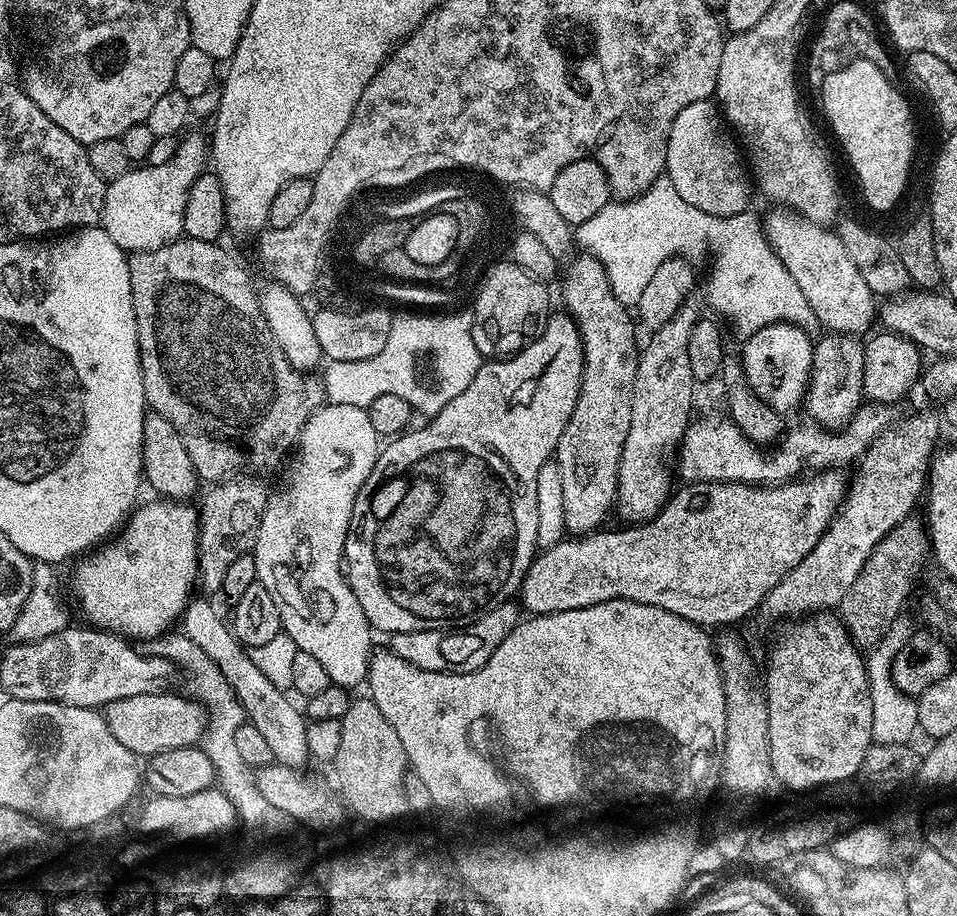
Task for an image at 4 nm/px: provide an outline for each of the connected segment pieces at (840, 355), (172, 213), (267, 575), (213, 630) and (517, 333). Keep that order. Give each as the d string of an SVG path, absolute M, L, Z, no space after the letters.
M824 334L819 341L815 341L812 350L812 374L808 377L808 391L802 401L802 408L805 408L813 416L815 423L819 427L829 431L837 431L845 428L854 418L854 414L859 410L864 395L864 344L852 334Z
M185 135L176 145L174 158L170 162L162 162L162 166L154 166L145 163L143 166L129 167L122 178L114 178L107 181L104 189L104 205L100 215L100 224L118 242L118 246L125 254L145 252L146 250L158 250L166 246L171 240L181 239L184 227L182 226L182 210L185 209L186 194L190 192L190 186L199 178L200 173L206 168L206 144L196 136Z
M330 403L317 408L300 431L280 485L268 493L254 549L257 581L270 590L270 598L278 606L283 635L289 636L299 651L318 658L331 683L349 690L355 689L355 684L365 683L368 658L374 651L374 629L366 614L362 614L362 606L358 606L358 598L348 584L342 557L356 495L376 465L376 442L378 435L370 426L367 408Z
M191 599L185 608L182 617L183 633L204 650L229 681L245 717L269 744L273 759L279 764L302 767L301 765L305 761L308 762L311 755L309 743L306 742L308 725L305 715L284 696L286 694L283 689L274 686L266 678L266 674L254 664L251 655L232 635L231 629L225 619L223 622L220 618L217 610L208 601L196 599Z
M507 265L496 268L480 293L476 311L476 344L484 352L491 352L494 358L507 358L522 351L530 341L537 340L544 333L550 315L548 288L547 283L533 276L524 276L516 268Z

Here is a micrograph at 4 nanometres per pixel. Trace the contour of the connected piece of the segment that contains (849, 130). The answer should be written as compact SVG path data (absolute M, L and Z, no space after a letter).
M852 58L849 64L829 71L824 77L818 93L824 116L860 183L864 200L876 212L888 212L904 196L908 188L908 175L912 172L912 155L916 152L916 132L912 129L912 112L904 96L892 85L893 81L874 62Z

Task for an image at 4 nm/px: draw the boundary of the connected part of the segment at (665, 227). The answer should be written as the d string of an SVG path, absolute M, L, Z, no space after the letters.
M665 174L633 200L610 202L602 206L594 218L586 218L586 222L578 225L574 236L579 247L581 244L581 249L596 256L605 267L613 294L624 305L639 305L642 290L646 290L651 276L656 273L658 266L662 266L662 262L683 257L687 248L701 248L712 255L712 269L708 272L708 304L717 312L717 317L725 316L741 332L741 337L753 336L771 324L815 325L816 315L814 310L810 310L810 302L806 302L802 290L798 290L798 282L790 278L790 270L778 258L772 243L768 241L765 225L754 212L749 210L733 216L706 214L706 210L698 210L698 206L690 206L690 202L685 202L678 190L674 190L674 182L670 182Z

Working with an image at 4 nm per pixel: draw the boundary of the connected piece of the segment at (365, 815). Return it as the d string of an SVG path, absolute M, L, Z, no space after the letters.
M371 698L353 699L346 714L339 721L342 738L338 742L338 754L334 761L336 780L340 783L339 795L347 811L364 820L396 820L409 815L406 802L404 773L409 771L408 755L402 750L402 738L394 726L378 710Z

